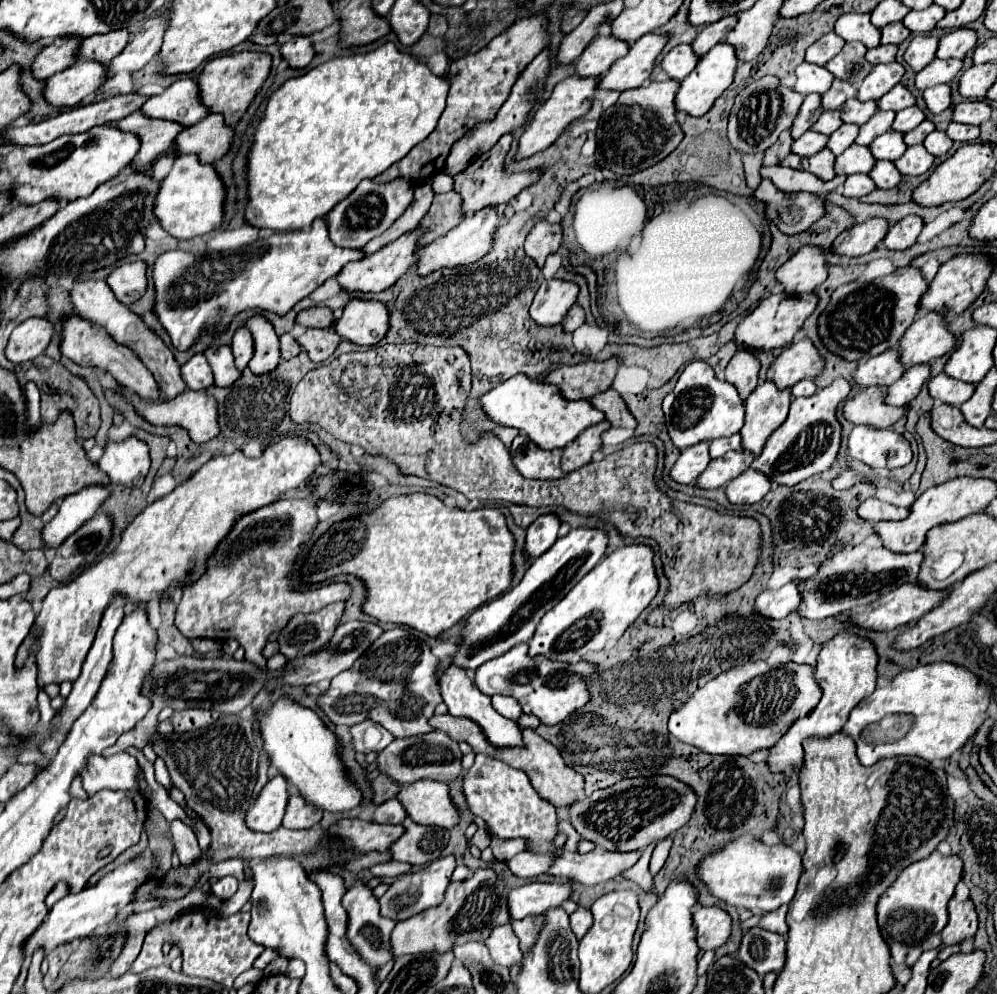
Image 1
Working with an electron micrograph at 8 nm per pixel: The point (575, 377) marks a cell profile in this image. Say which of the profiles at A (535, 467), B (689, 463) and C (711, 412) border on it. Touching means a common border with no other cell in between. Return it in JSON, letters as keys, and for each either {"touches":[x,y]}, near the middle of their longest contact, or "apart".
{"A":"apart","B":"apart","C":"apart"}

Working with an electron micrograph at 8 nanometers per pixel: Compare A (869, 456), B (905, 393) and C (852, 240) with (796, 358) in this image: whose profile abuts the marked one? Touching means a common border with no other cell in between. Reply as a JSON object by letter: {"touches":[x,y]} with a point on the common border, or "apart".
{"A":"apart","B":"apart","C":"apart"}

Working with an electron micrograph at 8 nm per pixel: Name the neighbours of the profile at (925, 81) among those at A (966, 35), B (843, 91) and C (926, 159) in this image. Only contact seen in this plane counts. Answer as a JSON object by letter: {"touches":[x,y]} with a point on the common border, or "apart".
{"A":{"touches":[950,58]},"B":"apart","C":"apart"}

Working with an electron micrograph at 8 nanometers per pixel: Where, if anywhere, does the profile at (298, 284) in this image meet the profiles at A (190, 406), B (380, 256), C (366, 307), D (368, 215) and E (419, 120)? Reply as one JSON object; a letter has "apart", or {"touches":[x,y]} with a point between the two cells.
{"A":"apart","B":{"touches":[349,262]},"C":"apart","D":{"touches":[335,243]},"E":{"touches":[301,228]}}

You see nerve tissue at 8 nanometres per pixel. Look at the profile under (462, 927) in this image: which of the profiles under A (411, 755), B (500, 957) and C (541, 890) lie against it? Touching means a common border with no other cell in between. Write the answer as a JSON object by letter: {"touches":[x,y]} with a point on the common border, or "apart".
{"A":"apart","B":{"touches":[494,928]},"C":{"touches":[508,906]}}

